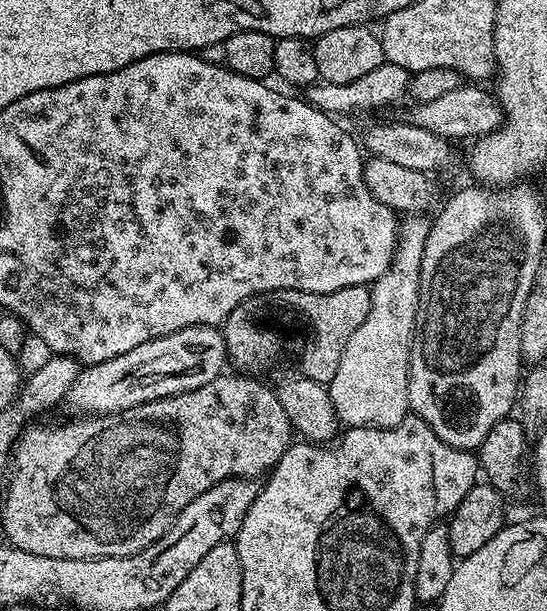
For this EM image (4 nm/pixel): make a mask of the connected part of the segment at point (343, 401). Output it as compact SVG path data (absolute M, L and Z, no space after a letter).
M408 215L399 222L392 268L372 282L370 311L362 327L350 335L342 363L338 363L334 379L327 382L336 418L345 426L393 429L409 416L408 361L412 358L412 332L418 315L422 255L431 226L432 221L424 215Z

